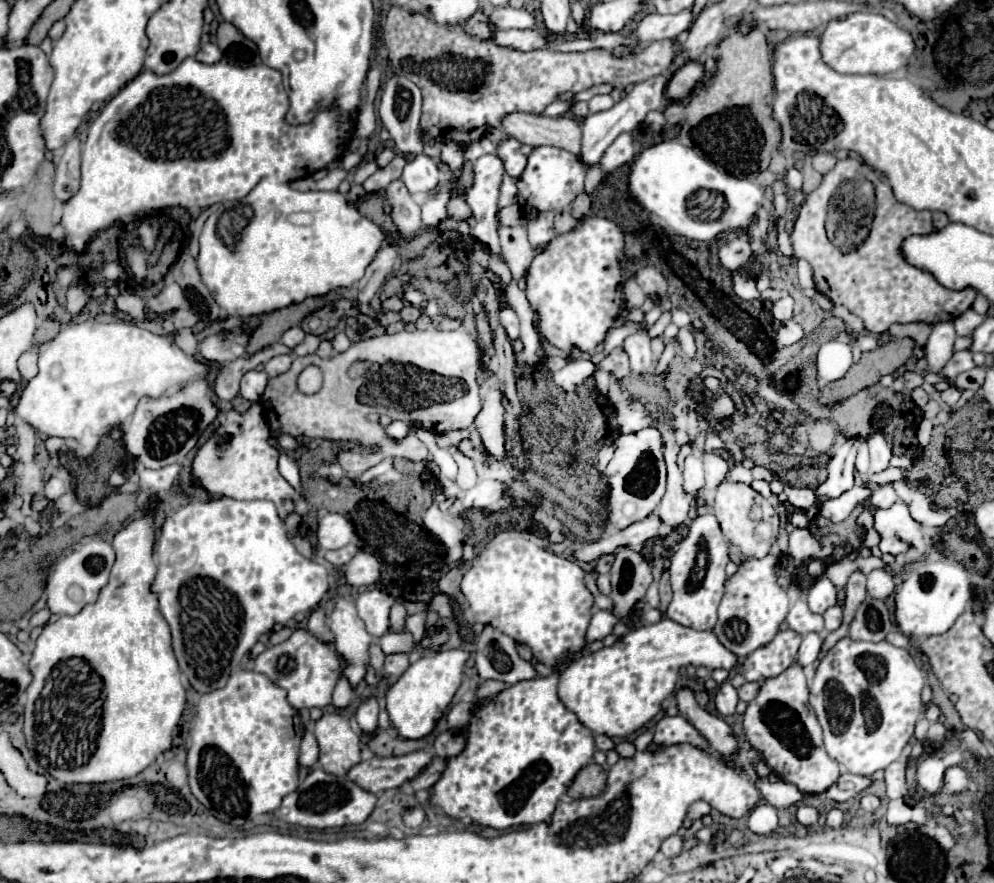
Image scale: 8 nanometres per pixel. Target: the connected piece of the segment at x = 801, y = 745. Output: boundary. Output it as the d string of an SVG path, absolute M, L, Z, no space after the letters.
M793 664L783 674L763 682L757 698L747 704L743 728L747 740L763 756L765 764L785 782L795 784L807 794L823 792L841 774L839 764L825 752L821 726L809 704L809 690L799 664Z

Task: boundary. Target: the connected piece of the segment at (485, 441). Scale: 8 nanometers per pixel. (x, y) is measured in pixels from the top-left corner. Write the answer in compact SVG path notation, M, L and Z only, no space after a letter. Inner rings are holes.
M493 388L485 400L483 408L473 422L475 432L479 434L483 446L483 458L503 460L505 458L505 406L501 390Z

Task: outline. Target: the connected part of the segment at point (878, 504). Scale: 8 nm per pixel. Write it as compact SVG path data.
M881 488L877 492L873 492L873 496L871 496L871 508L891 508L895 502L897 502L897 494L881 492Z

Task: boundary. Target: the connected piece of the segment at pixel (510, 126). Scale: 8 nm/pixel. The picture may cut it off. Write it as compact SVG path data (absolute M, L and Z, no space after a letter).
M511 112L505 114L501 126L507 136L527 146L557 146L577 154L581 150L581 124L569 116L549 118L543 114Z

